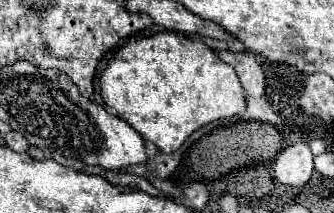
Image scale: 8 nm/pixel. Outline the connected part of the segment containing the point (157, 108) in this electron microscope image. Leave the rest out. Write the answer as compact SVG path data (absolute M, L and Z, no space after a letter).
M173 31L131 39L119 47L103 69L99 85L105 105L113 109L125 123L129 123L139 135L143 135L145 141L155 143L163 153L177 151L181 143L199 127L223 117L235 117L245 109L245 91L233 67L223 63L203 41L193 41Z

